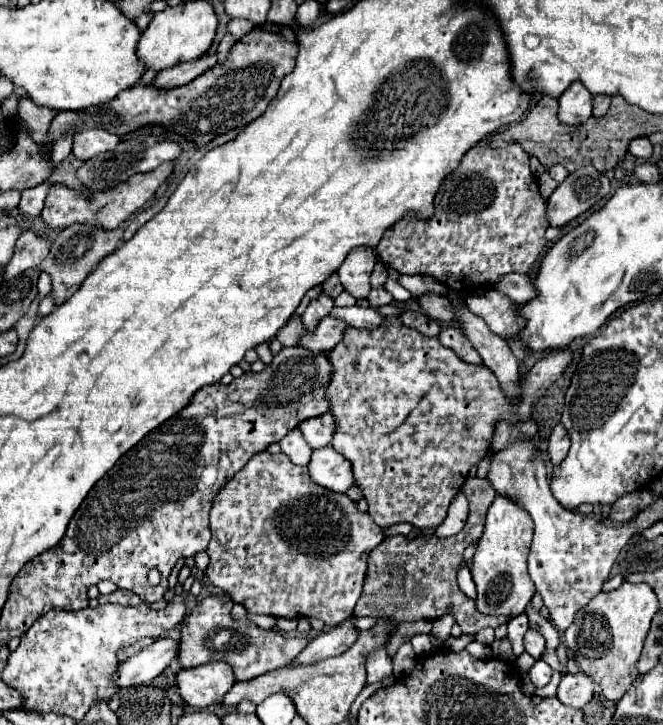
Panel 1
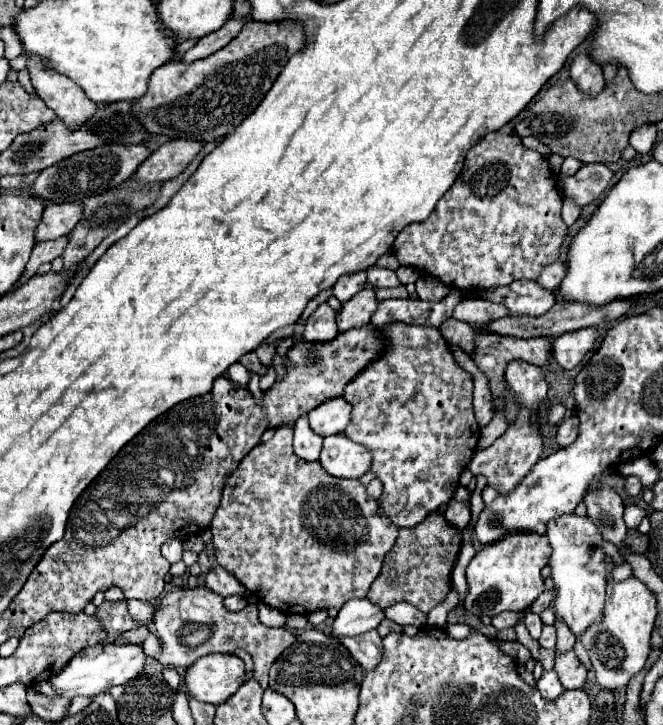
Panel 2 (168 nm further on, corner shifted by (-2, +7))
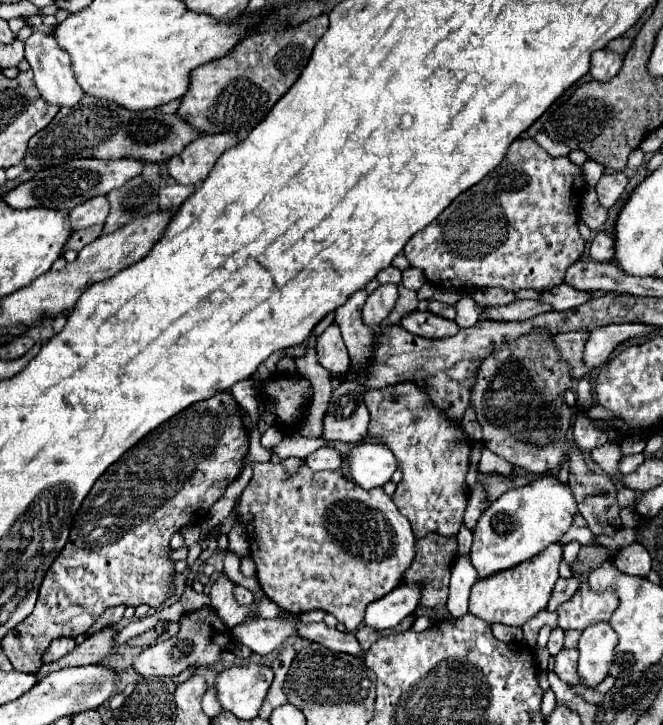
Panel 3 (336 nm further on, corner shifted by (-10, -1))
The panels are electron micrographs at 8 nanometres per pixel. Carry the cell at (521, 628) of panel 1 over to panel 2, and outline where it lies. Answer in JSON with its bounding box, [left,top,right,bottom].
[524,610,542,638]

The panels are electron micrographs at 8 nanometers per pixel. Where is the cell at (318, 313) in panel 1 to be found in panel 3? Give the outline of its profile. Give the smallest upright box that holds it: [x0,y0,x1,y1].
[316,324,350,376]

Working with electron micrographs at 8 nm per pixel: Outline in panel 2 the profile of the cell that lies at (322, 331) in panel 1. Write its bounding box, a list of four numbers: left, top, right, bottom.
[336,288,378,332]

